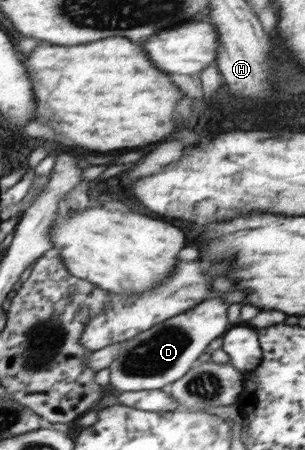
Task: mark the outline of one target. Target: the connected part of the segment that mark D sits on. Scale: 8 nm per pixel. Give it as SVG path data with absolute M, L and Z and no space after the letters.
M221 298L213 300L203 300L199 308L191 308L180 312L179 315L172 316L170 319L162 320L154 324L151 328L139 332L138 335L132 336L129 340L123 342L123 346L118 348L116 357L109 363L109 383L119 392L140 391L140 390L157 390L165 384L175 382L181 378L191 368L197 357L204 352L203 346L207 346L211 340L219 338L225 328L227 328L227 314L225 314L229 304Z

